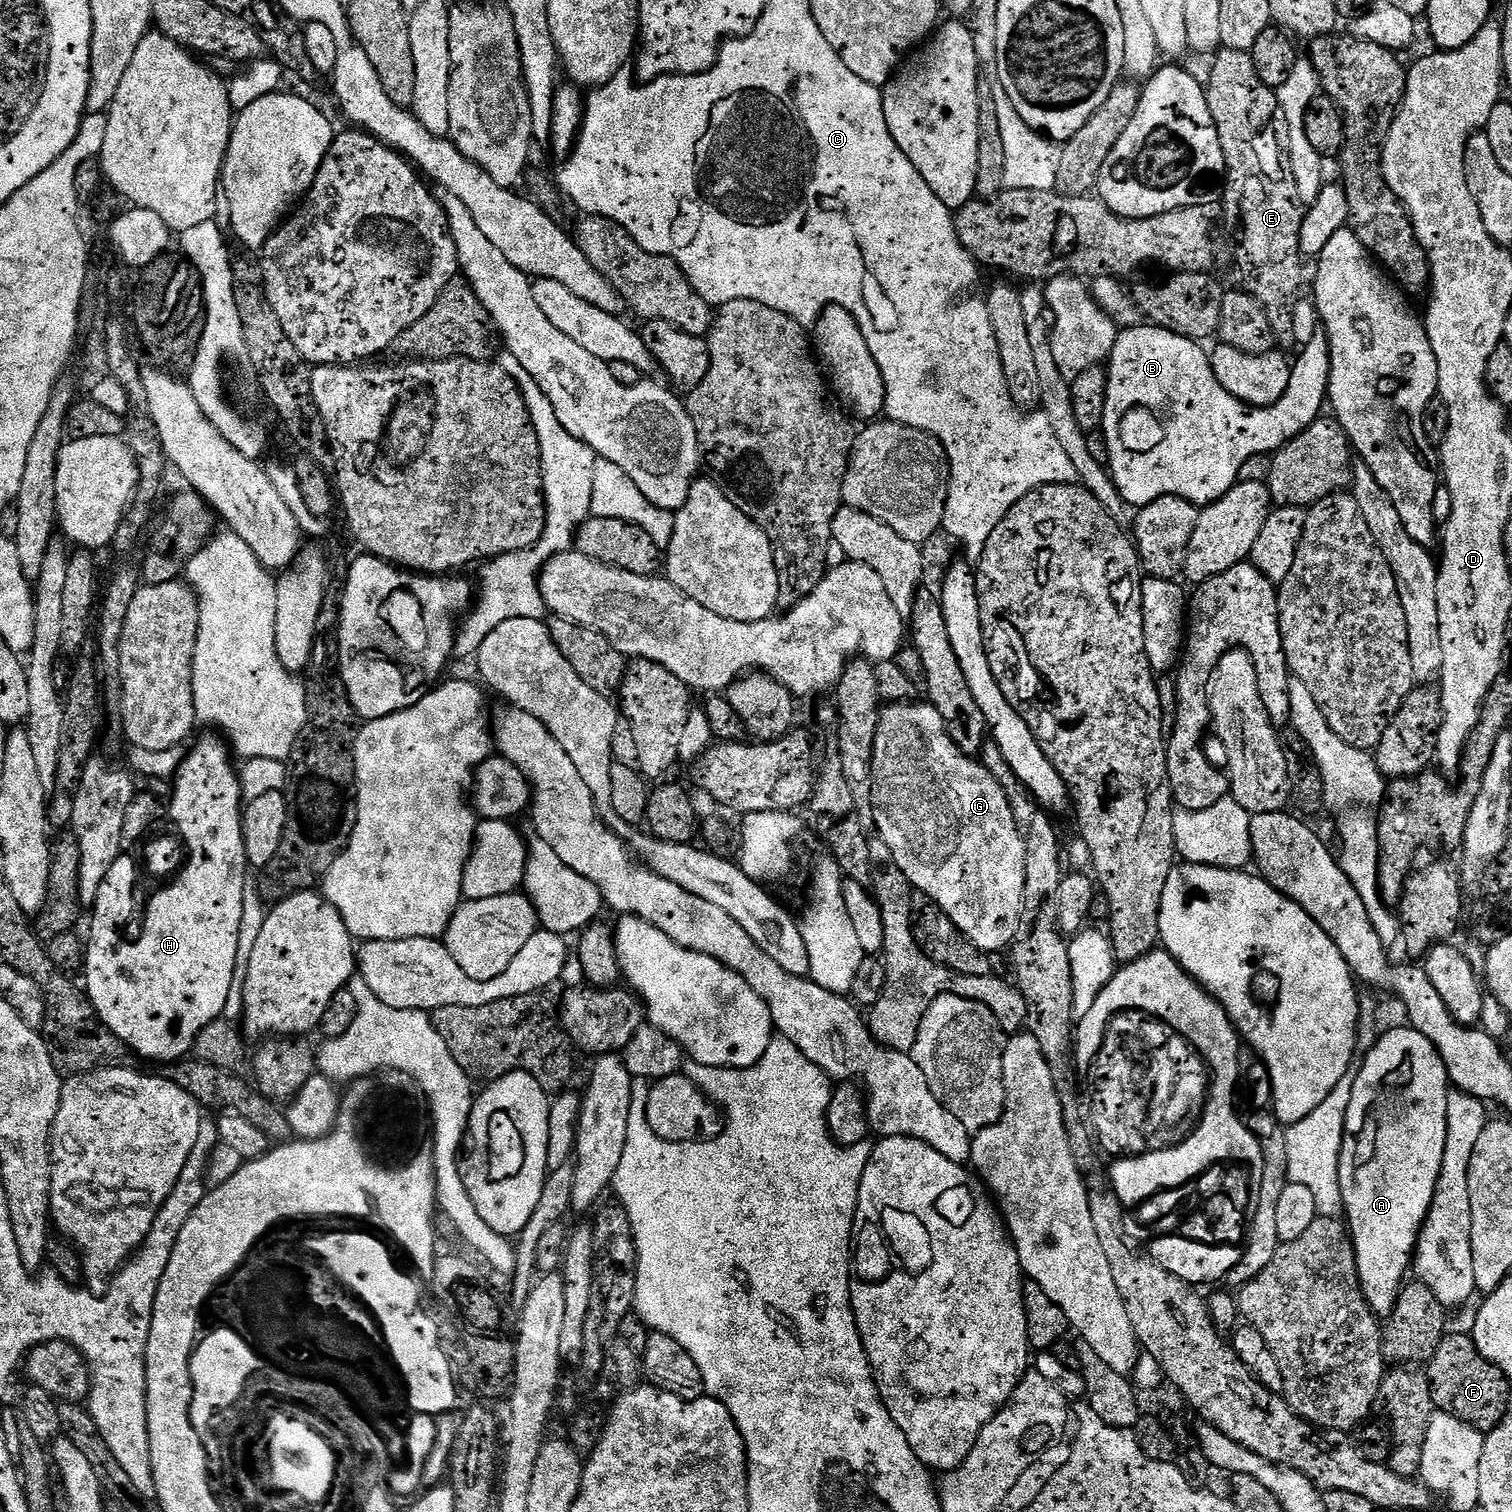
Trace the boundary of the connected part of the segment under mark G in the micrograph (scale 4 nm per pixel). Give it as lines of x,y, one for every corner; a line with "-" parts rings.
905,702
903,704
888,704
881,707
880,721
874,737
873,762
873,812
876,830
886,846
890,846
890,854
894,854
894,862
909,879
913,889
925,892
933,904
937,904
947,916
962,930
971,944
978,946
984,952
1000,952
1007,949
1016,936
1020,925
1020,916
1024,912
1024,891
1026,890
1026,846
1022,834
1018,830
1018,822
1014,818
1014,810
1010,810
1010,802
1006,802
1004,787
997,782
994,774
984,768
979,759
965,754
954,746
946,726
942,722
942,714
932,704
927,702

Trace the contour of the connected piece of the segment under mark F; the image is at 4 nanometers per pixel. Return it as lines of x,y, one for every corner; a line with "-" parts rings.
1445,1335
1438,1350
1434,1350
1432,1359
1427,1361
1426,1375
1435,1411
1450,1414
1476,1428
1481,1434
1494,1431
1510,1410
1510,1382
1504,1377
1502,1370
1494,1366
1494,1362
1490,1362
1480,1353
1471,1335

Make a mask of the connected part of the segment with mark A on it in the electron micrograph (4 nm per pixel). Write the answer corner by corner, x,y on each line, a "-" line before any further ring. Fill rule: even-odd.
1403,1026
1404,1028
1392,1028
1372,1049
1364,1060
1364,1065
1356,1072
1354,1090
1350,1094
1350,1106
1346,1110
1346,1122
1344,1123
1344,1137
1342,1138
1342,1150
1338,1162
1338,1178
1342,1190
1342,1202
1344,1203
1343,1215
1346,1217
1346,1227
1352,1237
1352,1245
1356,1251
1356,1265
1358,1266
1358,1278
1360,1289
1366,1298
1366,1302
1372,1307
1377,1317
1386,1318
1394,1310
1396,1299
1400,1297
1403,1278
1410,1272
1416,1250
1416,1241
1420,1238
1420,1227
1428,1216
1432,1205
1432,1199
1438,1186
1438,1178
1442,1170
1442,1154
1446,1150
1446,1118
1448,1117
1448,1094
1450,1081
1446,1074
1446,1066
1434,1050
1430,1038
1426,1038
1417,1028

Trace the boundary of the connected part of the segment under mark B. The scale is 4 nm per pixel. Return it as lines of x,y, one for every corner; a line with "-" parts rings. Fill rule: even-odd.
1148,322
1141,323
1134,328
1125,328
1116,337
1112,355
1106,361
1108,389
1106,390
1106,410
1102,431
1108,443
1107,467
1110,469
1112,481
1116,483
1116,488
1120,492
1121,498
1124,499
1125,505
1143,506
1154,502
1160,496
1177,496
1197,506
1213,504
1215,500
1226,495
1241,479
1240,471
1247,466
1248,460
1254,459
1255,456
1266,455
1265,457
1267,457
1269,454
1276,453
1287,440
1293,440
1295,436
1302,434
1302,430
1306,430
1306,426
1321,419
1323,412
1320,411
1326,408
1328,379
1330,378
1330,346
1327,342
1313,342
1307,345
1306,350
1301,351
1304,353
1292,364
1292,377
1286,386
1286,394
1282,394
1282,398
1278,398
1278,402
1274,402
1269,408
1249,407
1238,398
1234,398
1234,394
1227,392
1222,386
1222,382
1218,382
1218,378
1214,374
1211,355
1200,348
1203,347
1197,341
1174,334
1165,328
1157,328

